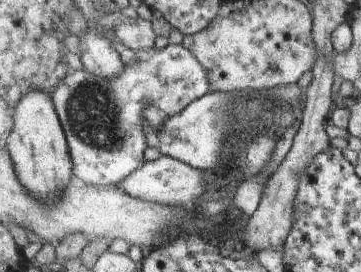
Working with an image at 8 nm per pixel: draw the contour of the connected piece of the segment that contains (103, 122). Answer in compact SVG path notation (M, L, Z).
M183 44L136 53L138 59L114 79L96 77L85 68L70 70L54 92L54 107L67 135L74 173L87 184L120 184L147 162L144 153L149 145L144 111L148 105L155 106L161 114L172 116L211 92L208 71Z

